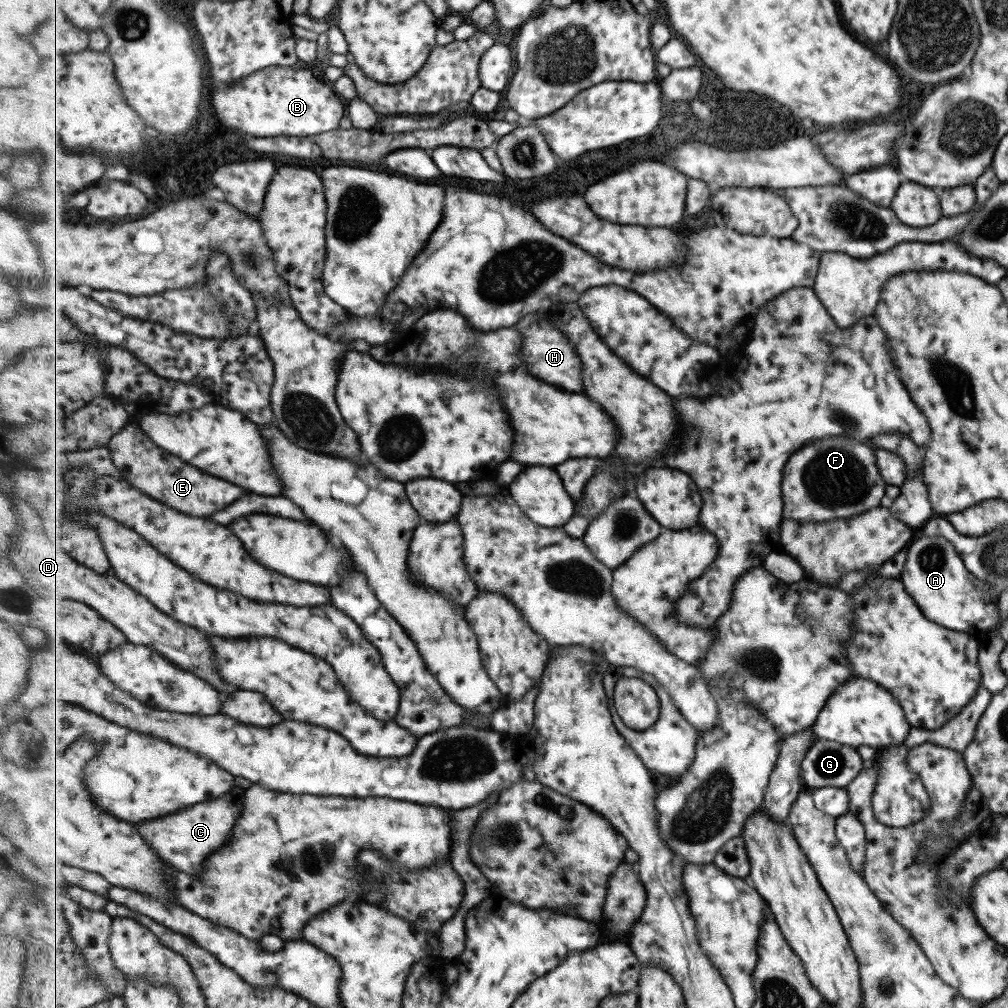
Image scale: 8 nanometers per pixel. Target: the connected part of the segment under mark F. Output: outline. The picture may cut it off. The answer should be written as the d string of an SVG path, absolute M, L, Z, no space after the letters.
M836 437L813 442L795 453L784 470L784 518L797 520L799 524L817 524L865 514L866 510L879 506L885 484L877 474L873 450L870 443Z

